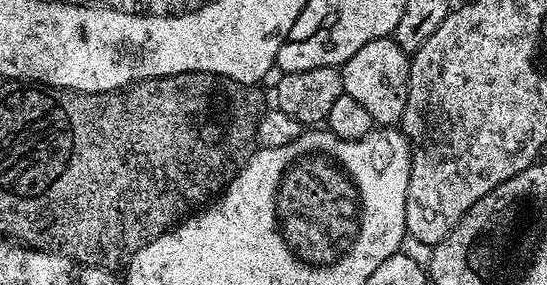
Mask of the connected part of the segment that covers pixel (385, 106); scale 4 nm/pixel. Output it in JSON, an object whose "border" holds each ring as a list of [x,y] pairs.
{"border":[[[382,36],[373,42],[365,42],[353,58],[349,58],[341,65],[343,74],[343,94],[355,99],[369,114],[369,118],[375,120],[379,126],[395,126],[400,123],[405,114],[405,102],[407,101],[407,87],[411,81],[411,62],[408,53],[401,50],[401,46],[394,38]]]}

